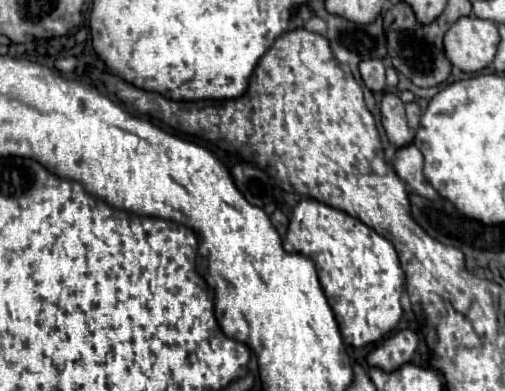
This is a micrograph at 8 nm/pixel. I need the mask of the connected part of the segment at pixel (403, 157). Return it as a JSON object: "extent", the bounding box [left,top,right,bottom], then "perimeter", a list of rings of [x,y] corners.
{"extent":[394,144,438,200],"perimeter":[[[414,144],[408,146],[408,150],[396,150],[394,170],[412,190],[416,190],[416,194],[428,200],[438,200],[438,192],[422,174],[422,154]]]}

